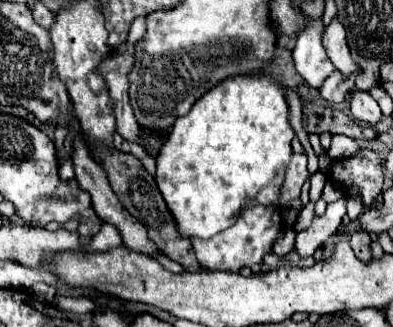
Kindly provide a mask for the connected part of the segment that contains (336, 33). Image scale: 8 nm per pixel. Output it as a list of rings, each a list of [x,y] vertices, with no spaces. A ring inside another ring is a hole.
[[[335,17],[327,29],[325,29],[325,35],[323,35],[323,47],[331,59],[331,63],[343,73],[343,75],[349,75],[357,69],[357,63],[351,59],[351,53],[349,53],[349,45],[347,45],[347,39],[345,39],[345,29],[343,29],[343,23]]]

